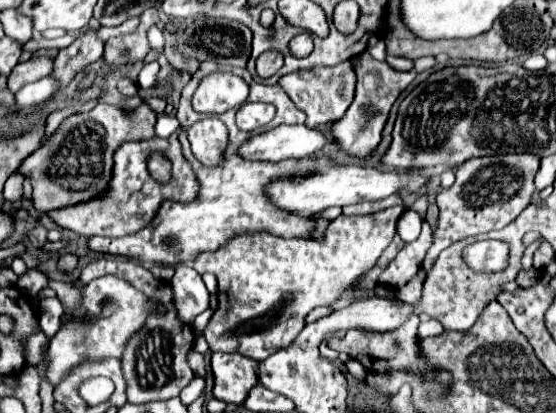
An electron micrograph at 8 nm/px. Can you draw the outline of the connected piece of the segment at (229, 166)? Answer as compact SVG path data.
M229 109L219 115L219 119L227 125L229 141L227 149L231 151L227 157L223 157L223 165L211 169L199 163L191 155L191 147L187 141L187 135L181 133L179 141L183 147L183 155L191 163L195 177L199 181L199 197L193 203L173 203L165 201L153 221L145 225L141 231L117 239L109 237L91 237L89 249L99 253L111 253L121 255L137 261L151 261L151 263L163 263L163 265L177 265L183 261L193 261L203 251L215 251L219 249L229 237L235 237L239 233L249 231L271 231L279 237L311 237L313 221L309 217L297 217L293 213L287 213L283 209L277 209L263 193L263 187L279 177L291 177L291 175L307 175L307 169L299 169L299 161L281 161L281 163L247 163L239 157L235 157L237 147L249 139L251 135L241 131L235 125L235 109Z

